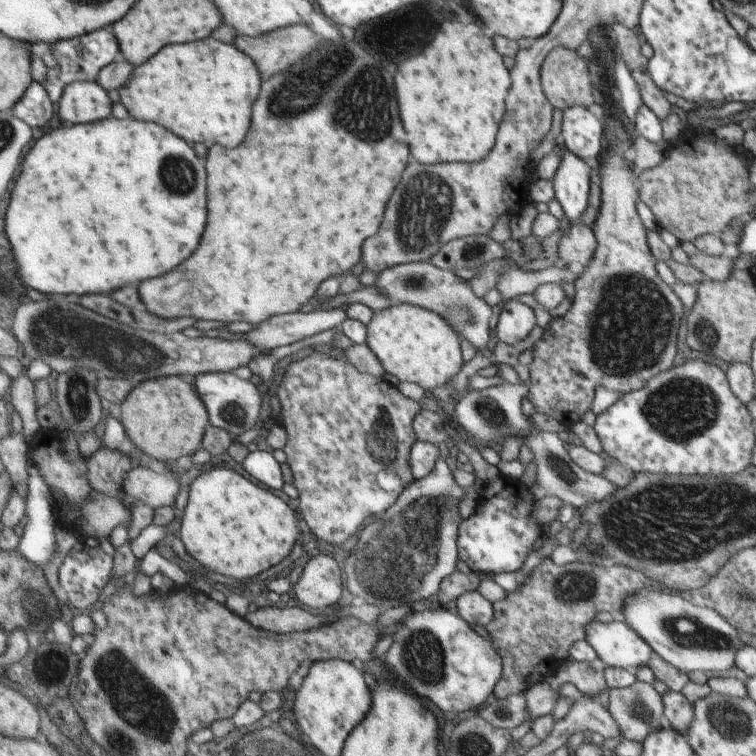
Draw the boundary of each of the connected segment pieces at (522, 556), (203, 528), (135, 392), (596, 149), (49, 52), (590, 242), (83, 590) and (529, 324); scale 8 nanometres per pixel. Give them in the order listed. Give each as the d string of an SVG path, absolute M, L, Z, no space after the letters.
M501 474L496 480L487 482L475 513L459 525L459 558L474 572L496 574L520 569L531 554L534 541L546 531L546 527L537 524L531 516L533 505L529 488L520 480Z
M216 468L200 474L187 489L190 497L182 517L180 549L187 552L189 558L193 557L200 562L204 568L230 578L245 580L280 564L290 555L301 530L299 524L296 524L292 508L270 490L260 488L226 468Z
M178 375L139 383L121 402L121 407L120 423L130 436L128 440L160 462L177 463L182 454L189 458L203 444L209 412L189 378Z
M575 105L564 111L561 139L565 148L582 161L594 163L603 152L605 126L585 107Z
M111 26L93 30L92 33L74 39L59 41L54 45L36 43L32 46L32 53L40 57L48 69L46 81L42 86L53 99L53 102L59 102L64 88L69 83L75 81L97 82L100 70L123 59L123 53L119 50L120 46Z
M572 222L569 226L560 240L560 261L564 265L578 262L583 267L588 267L597 248L594 232L582 222Z
M78 538L77 544L68 552L59 567L60 587L72 608L76 608L78 612L88 612L90 606L98 600L100 591L106 588L109 582L114 554L115 547L108 539Z
M516 298L504 306L497 323L497 336L501 342L514 347L537 326L534 310Z

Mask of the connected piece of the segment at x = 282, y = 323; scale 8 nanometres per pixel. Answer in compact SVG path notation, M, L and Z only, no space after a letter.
M340 308L326 311L316 309L306 314L297 311L275 315L259 323L242 338L262 349L272 350L332 328L340 328L347 318L347 312Z

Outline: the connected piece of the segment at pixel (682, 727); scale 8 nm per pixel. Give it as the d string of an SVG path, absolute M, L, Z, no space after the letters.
M666 692L661 698L663 699L664 715L668 720L668 726L675 732L686 735L695 720L693 706L681 692Z

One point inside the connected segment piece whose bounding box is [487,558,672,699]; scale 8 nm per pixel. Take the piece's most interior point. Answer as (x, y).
(533, 629)

